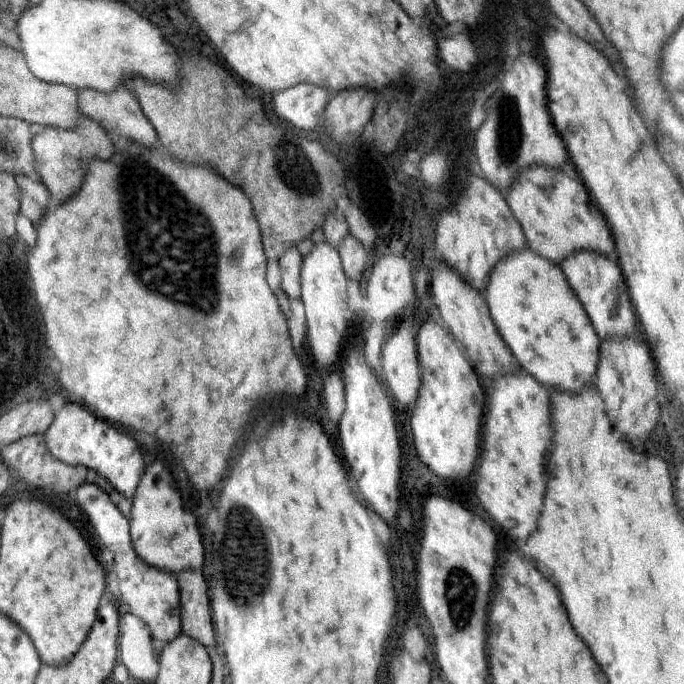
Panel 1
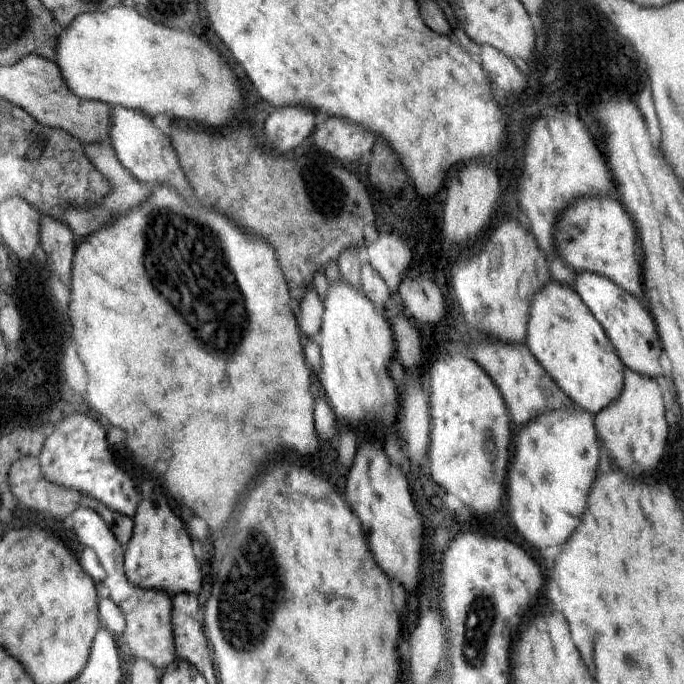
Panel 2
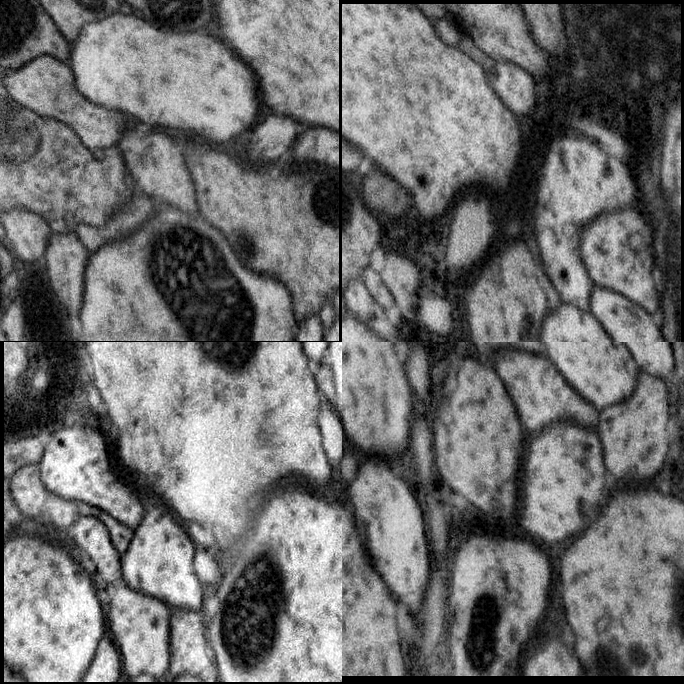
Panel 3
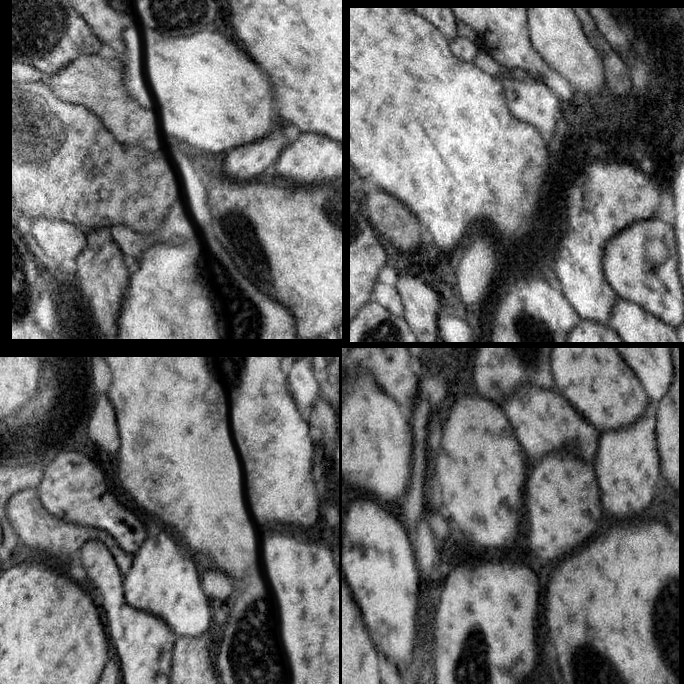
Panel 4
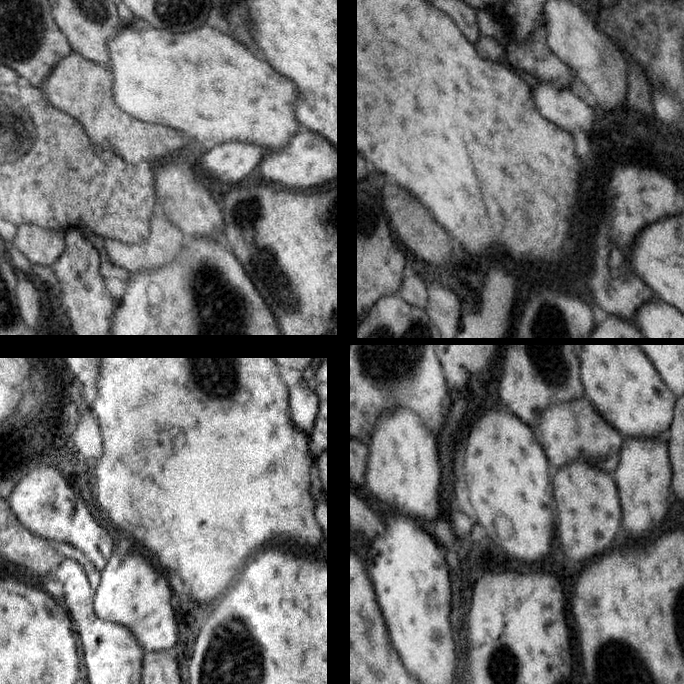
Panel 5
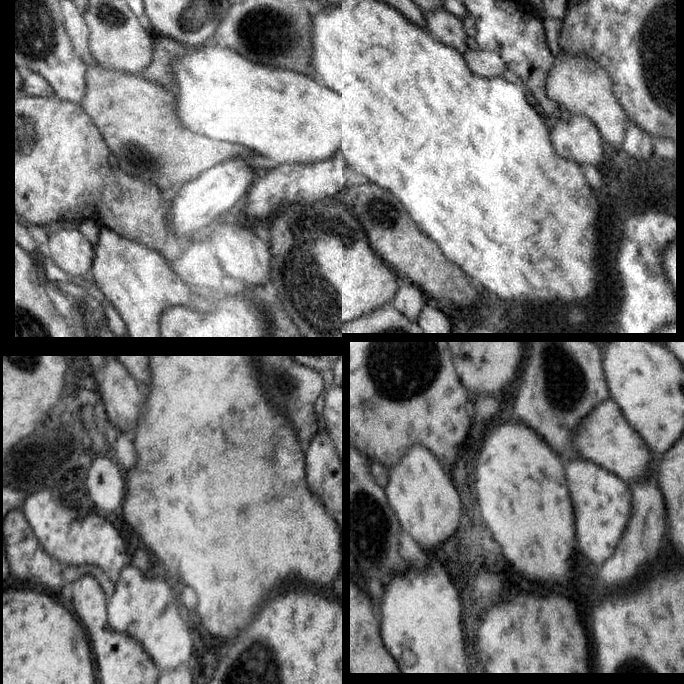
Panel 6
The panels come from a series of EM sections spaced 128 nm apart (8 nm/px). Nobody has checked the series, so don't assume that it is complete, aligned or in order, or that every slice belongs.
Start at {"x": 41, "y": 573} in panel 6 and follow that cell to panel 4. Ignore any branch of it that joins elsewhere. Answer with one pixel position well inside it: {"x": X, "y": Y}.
{"x": 35, "y": 526}

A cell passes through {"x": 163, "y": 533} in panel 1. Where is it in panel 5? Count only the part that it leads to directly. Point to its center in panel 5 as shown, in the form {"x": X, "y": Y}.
{"x": 131, "y": 594}

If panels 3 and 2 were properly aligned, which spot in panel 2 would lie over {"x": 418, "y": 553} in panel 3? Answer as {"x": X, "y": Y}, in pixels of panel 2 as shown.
{"x": 418, "y": 562}

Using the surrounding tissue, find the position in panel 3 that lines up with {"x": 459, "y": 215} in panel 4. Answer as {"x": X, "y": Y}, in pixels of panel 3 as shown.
{"x": 455, "y": 210}

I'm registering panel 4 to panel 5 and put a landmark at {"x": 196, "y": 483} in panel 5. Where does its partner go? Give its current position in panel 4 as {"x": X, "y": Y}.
{"x": 222, "y": 478}

